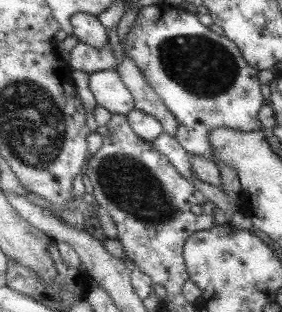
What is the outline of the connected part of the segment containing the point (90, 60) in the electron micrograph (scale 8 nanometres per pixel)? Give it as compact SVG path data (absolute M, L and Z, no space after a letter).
M107 39L107 43L100 48L89 47L87 44L78 42L70 51L67 65L71 70L90 74L96 71L116 69L117 62Z

